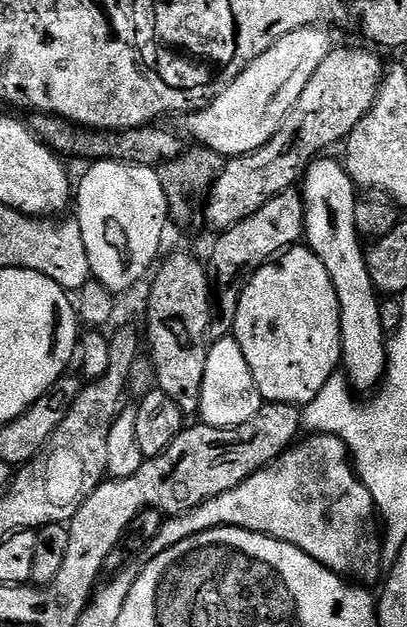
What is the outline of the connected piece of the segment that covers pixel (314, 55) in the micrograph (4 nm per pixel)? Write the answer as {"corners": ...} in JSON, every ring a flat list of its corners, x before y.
{"corners":[[302,27,300,31,287,33,262,55,255,57,242,71,232,76,218,90,212,103,184,116,185,131,204,150,213,151,220,157,246,155,259,149,269,140,271,131,265,122,273,111,273,102,294,84,300,85,327,57,331,50,330,32,315,27]]}

